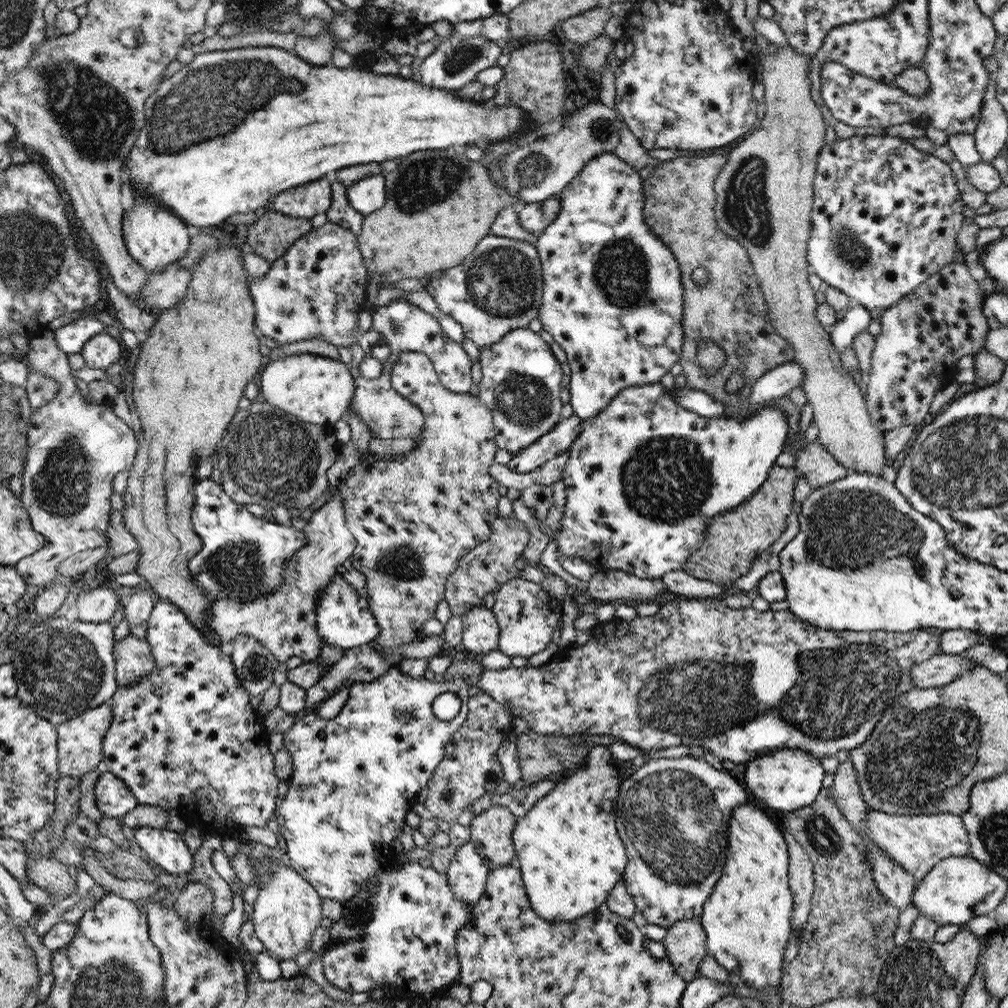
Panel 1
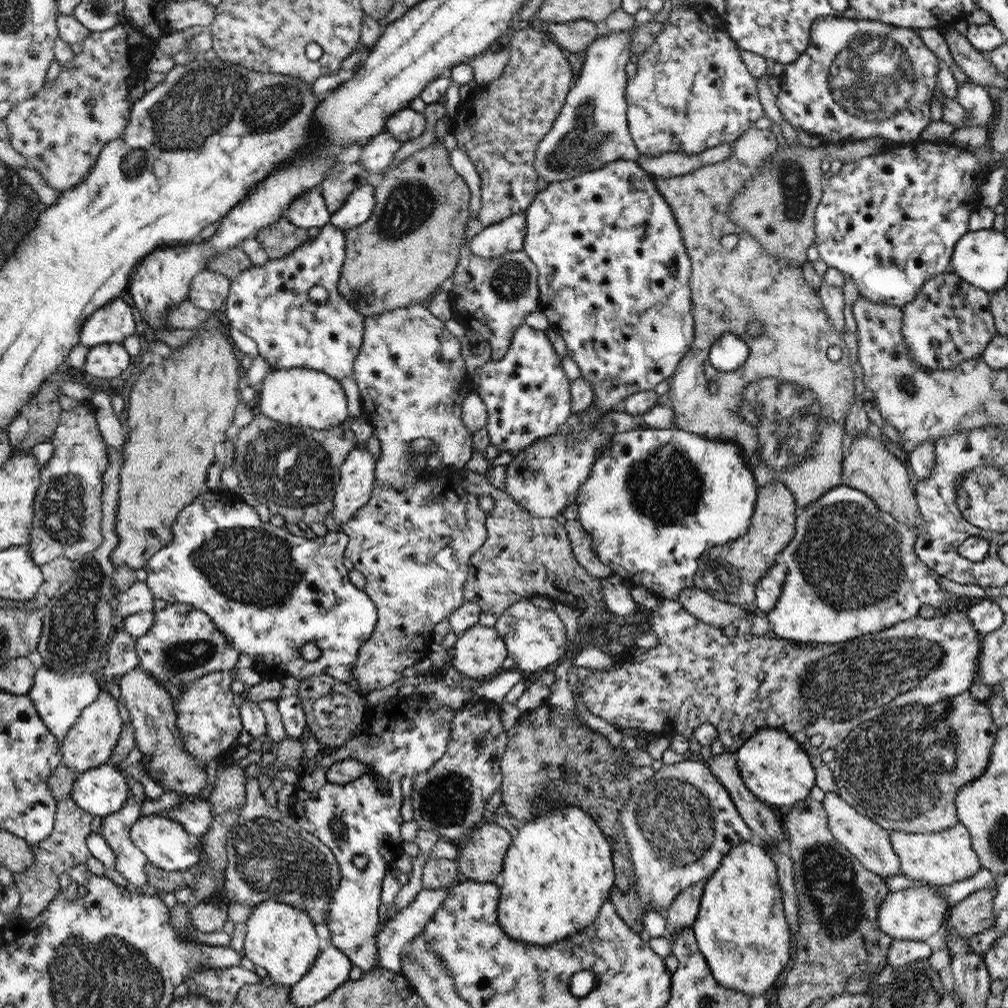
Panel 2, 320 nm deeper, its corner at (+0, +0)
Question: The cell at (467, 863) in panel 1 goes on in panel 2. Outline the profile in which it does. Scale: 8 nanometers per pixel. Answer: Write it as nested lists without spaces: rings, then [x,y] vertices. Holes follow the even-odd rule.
[[[454,884],[446,888],[437,888],[436,890],[422,889],[414,901],[403,910],[390,918],[384,926],[384,930],[378,934],[377,957],[380,960],[380,967],[399,973],[402,968],[400,954],[402,948],[424,932],[428,922],[433,920],[436,912],[443,906],[447,900],[447,894],[454,888]]]

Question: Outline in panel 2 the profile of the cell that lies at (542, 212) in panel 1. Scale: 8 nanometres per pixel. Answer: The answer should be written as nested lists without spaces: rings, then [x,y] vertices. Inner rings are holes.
[[[525,211],[508,216],[508,219],[492,226],[484,227],[472,237],[468,244],[474,256],[482,258],[496,258],[507,252],[523,250],[526,236]]]

